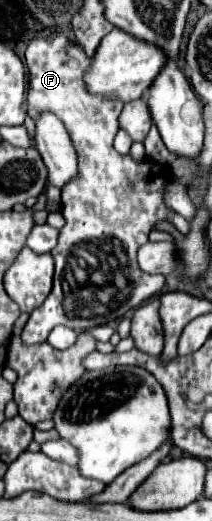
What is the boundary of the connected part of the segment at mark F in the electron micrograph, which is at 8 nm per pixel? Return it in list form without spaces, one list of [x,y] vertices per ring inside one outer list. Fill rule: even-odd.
[[[63,34],[51,40],[33,40],[25,50],[25,66],[29,72],[29,90],[27,90],[29,116],[37,118],[43,110],[59,116],[59,120],[65,124],[67,132],[71,134],[71,140],[79,156],[79,178],[75,178],[75,182],[69,182],[63,188],[61,214],[65,216],[67,224],[61,228],[59,244],[51,252],[55,258],[53,290],[47,296],[47,300],[31,314],[21,334],[25,344],[41,344],[47,340],[49,332],[59,324],[69,326],[75,332],[83,332],[101,324],[111,324],[127,316],[141,302],[149,300],[165,286],[165,276],[141,272],[137,264],[137,250],[149,242],[149,232],[155,230],[155,224],[167,220],[171,214],[171,208],[165,204],[165,188],[171,180],[171,168],[147,158],[135,160],[131,154],[119,154],[113,148],[113,138],[115,138],[113,134],[117,134],[119,130],[117,118],[121,114],[123,102],[105,100],[87,94],[83,86],[83,70],[87,70],[89,58],[77,42],[71,42]]]

